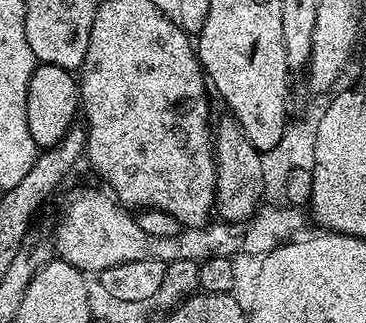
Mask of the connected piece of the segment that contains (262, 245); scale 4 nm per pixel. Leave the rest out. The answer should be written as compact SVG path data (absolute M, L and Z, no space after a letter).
M81 190L66 204L57 222L56 257L79 271L97 276L107 268L115 268L115 264L131 264L131 260L159 260L168 264L177 260L201 263L211 257L228 258L235 255L240 246L245 254L264 256L275 247L292 241L293 231L297 232L303 226L302 214L295 208L285 207L281 204L262 205L244 227L242 238L233 234L232 225L221 220L183 228L175 236L147 236L147 232L139 228L136 217L116 198L97 190Z

